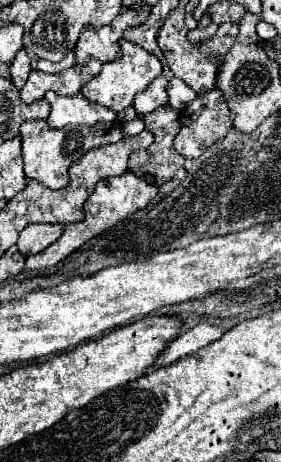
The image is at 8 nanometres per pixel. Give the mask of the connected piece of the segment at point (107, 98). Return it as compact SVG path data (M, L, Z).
M121 42L121 60L115 60L115 62L109 62L109 64L103 64L103 70L83 86L81 94L91 100L91 102L99 102L115 112L121 112L125 110L127 106L131 106L135 94L143 92L155 78L161 76L163 72L163 66L159 62L159 58L155 54L149 54L147 50L143 50L141 46L137 44L131 44L131 42Z

